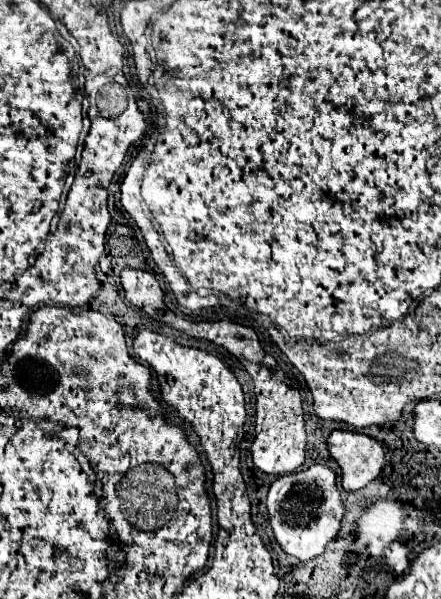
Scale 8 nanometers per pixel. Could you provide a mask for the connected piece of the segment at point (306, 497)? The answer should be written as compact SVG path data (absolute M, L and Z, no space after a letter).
M312 465L298 473L280 475L268 489L266 507L276 543L286 555L292 555L300 561L320 555L326 543L332 541L340 531L344 517L344 505L336 489L336 475L326 465Z

